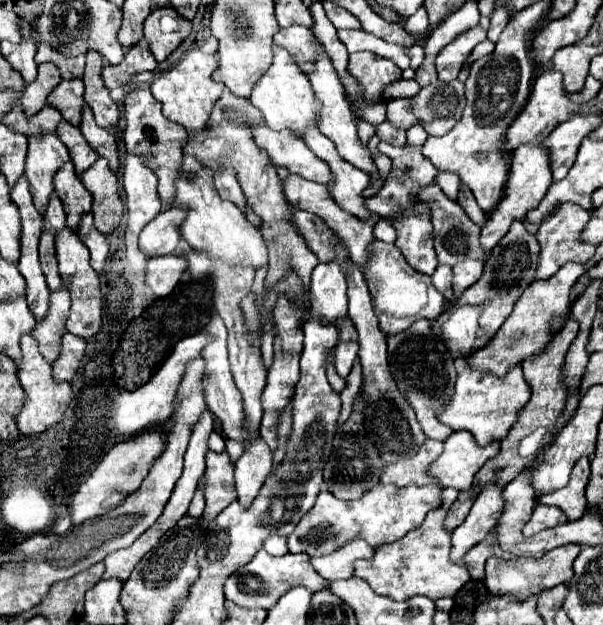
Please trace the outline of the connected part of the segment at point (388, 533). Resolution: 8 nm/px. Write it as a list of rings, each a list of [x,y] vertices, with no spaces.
[[[378,484],[376,488],[368,490],[362,498],[346,502],[338,500],[328,490],[322,490],[318,494],[314,508],[298,522],[294,532],[288,536],[288,550],[304,552],[308,556],[324,556],[338,550],[340,546],[344,546],[354,538],[362,538],[374,548],[380,544],[392,544],[404,538],[412,528],[418,528],[420,522],[426,518],[426,514],[442,504],[440,494],[442,488],[438,484],[408,486],[408,488]]]

